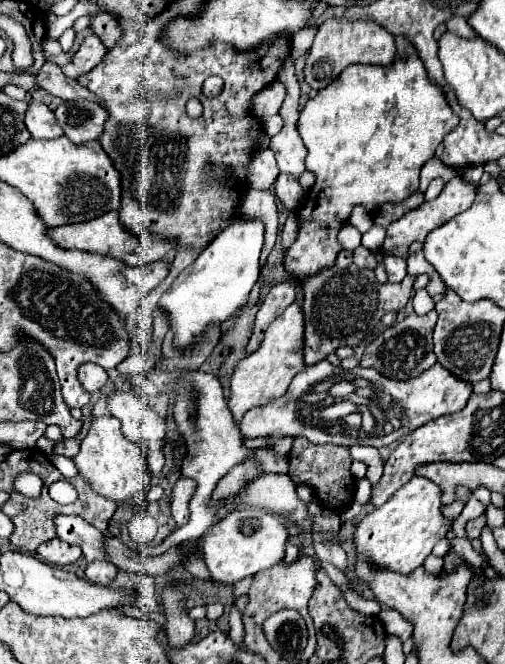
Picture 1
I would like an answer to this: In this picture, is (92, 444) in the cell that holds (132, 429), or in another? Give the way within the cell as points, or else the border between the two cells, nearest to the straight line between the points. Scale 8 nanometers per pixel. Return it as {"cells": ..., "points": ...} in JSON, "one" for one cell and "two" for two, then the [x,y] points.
{"cells":"two","points":[[109,415],[120,421],[121,431],[125,439],[129,440],[129,443],[137,444],[137,447],[140,447],[145,467],[148,469],[151,477]]}

